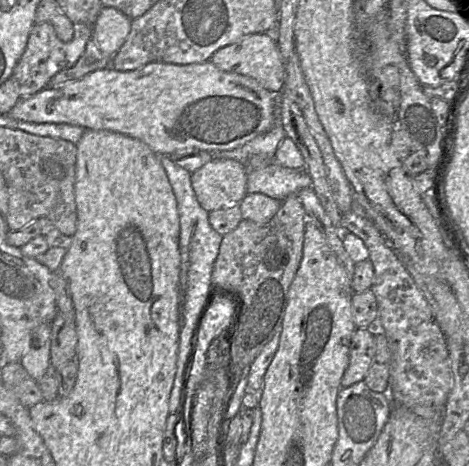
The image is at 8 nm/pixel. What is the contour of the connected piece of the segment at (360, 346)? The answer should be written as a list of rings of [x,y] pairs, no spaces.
[[[355,329],[349,351],[349,364],[341,380],[341,387],[346,388],[364,378],[372,364],[374,356],[373,329]]]

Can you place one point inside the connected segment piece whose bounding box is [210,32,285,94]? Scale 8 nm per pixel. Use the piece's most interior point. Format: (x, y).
(257, 56)

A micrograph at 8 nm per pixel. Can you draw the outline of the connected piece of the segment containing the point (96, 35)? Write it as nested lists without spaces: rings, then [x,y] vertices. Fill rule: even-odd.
[[[102,6],[93,28],[93,39],[98,47],[113,56],[126,41],[132,20],[121,11]]]

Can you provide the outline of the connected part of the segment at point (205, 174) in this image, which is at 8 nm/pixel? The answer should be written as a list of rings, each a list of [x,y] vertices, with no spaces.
[[[213,157],[191,173],[199,204],[208,212],[239,204],[247,194],[247,167],[233,159]]]

